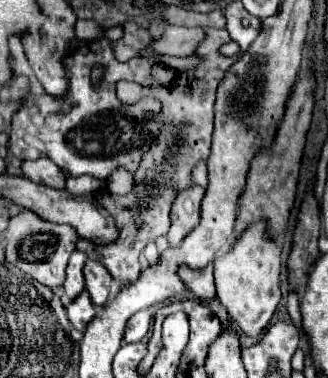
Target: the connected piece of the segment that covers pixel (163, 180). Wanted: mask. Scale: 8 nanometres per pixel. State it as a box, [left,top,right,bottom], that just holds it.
[96,28,234,284]

